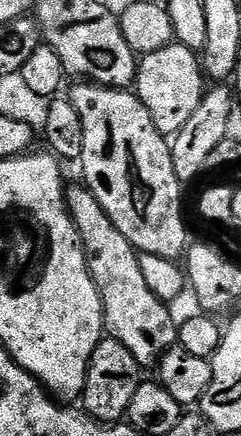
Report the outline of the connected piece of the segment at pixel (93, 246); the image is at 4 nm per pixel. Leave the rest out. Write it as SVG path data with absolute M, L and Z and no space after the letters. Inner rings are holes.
M71 185L67 189L66 207L78 226L88 272L102 301L105 333L120 340L120 344L124 344L124 348L128 348L128 352L136 356L143 368L157 367L171 346L178 341L179 323L174 322L173 316L170 315L171 307L160 301L152 292L152 288L148 288L140 269L139 251L118 231L116 224L108 220L108 212L100 208L96 196L92 196L92 192L87 190L85 185Z

